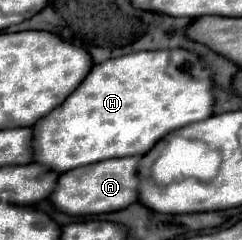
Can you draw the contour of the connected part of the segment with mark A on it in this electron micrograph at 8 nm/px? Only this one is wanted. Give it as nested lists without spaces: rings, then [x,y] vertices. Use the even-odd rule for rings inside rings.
[[[120,157],[100,161],[96,165],[86,165],[80,169],[70,169],[62,173],[50,199],[52,203],[68,215],[100,215],[126,209],[128,205],[138,201],[138,177],[136,169],[142,157]]]

